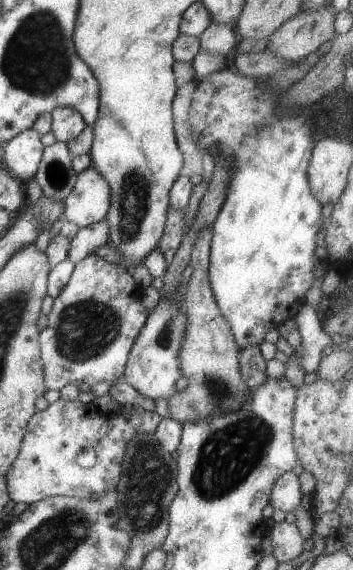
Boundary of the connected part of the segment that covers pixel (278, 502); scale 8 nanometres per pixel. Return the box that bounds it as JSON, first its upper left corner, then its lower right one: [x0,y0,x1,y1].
[268,471,302,513]

